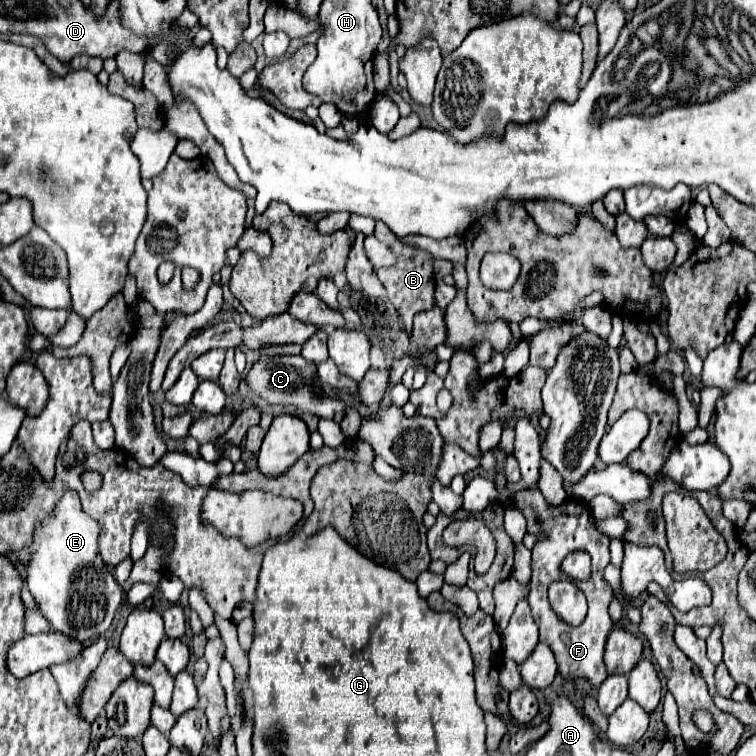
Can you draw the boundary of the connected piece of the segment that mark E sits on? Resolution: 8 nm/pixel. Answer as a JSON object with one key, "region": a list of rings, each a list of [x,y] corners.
{"region":[[[66,490],[52,514],[36,526],[34,538],[28,546],[28,590],[52,630],[68,634],[70,638],[76,638],[76,642],[88,642],[104,634],[124,598],[122,586],[114,580],[100,556],[98,534],[100,526],[94,518],[82,512],[78,492]]]}

